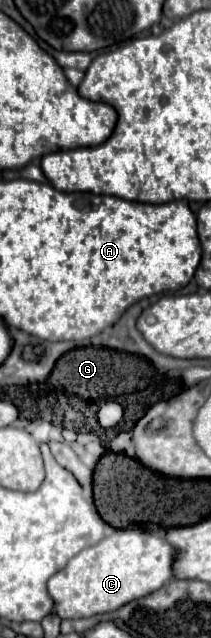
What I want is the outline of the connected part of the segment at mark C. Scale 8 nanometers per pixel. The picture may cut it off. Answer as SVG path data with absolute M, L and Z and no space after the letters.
M119 529L117 535L113 533L77 553L67 567L47 581L53 611L61 619L79 619L117 611L125 603L145 597L167 583L171 579L171 561L173 549L163 537L145 537L137 529Z

